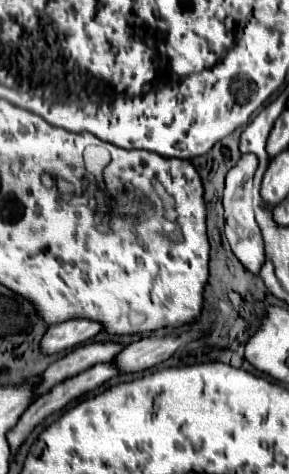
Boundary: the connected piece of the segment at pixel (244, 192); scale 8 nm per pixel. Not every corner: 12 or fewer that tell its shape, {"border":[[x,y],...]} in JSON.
{"border":[[256,154],[226,174],[224,234],[254,274],[264,244],[252,210]]}

